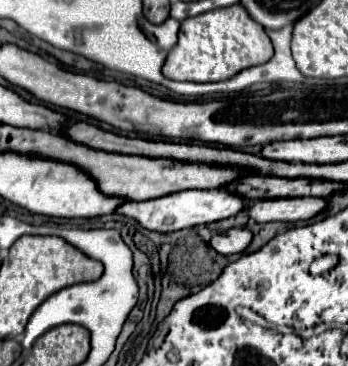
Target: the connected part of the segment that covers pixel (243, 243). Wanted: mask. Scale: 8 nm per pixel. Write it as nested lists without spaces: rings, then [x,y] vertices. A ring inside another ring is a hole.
[[[231,228],[225,232],[217,232],[211,238],[211,248],[223,256],[241,254],[253,240],[253,234],[247,228]]]

